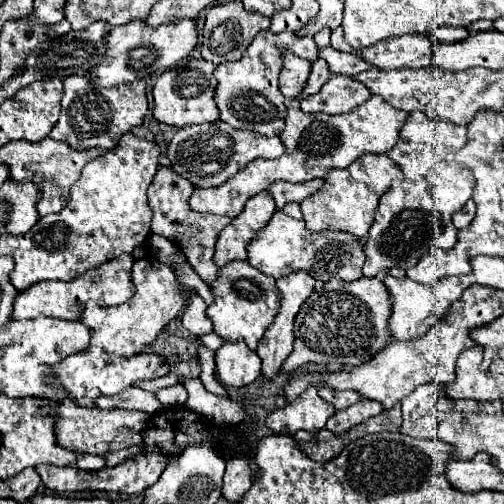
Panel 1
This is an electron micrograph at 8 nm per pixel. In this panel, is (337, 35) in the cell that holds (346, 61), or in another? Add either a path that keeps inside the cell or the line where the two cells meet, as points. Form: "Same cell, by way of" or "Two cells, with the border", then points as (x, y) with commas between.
Two cells, with the border (330, 45), (332, 45), (332, 48), (335, 48), (336, 50), (342, 52), (354, 52)

